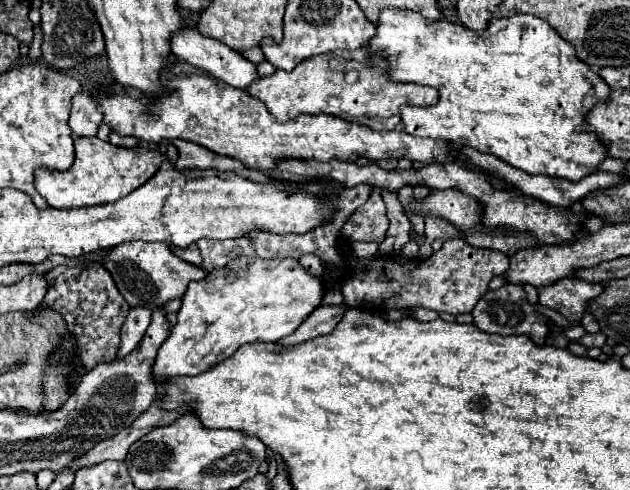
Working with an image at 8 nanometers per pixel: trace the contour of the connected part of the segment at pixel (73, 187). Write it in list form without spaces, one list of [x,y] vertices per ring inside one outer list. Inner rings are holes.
[[[76,138],[74,140],[76,158],[74,164],[64,172],[52,172],[48,168],[36,168],[36,190],[52,208],[82,208],[94,204],[116,202],[122,196],[128,196],[138,186],[148,182],[162,162],[168,160],[175,164],[178,151],[172,144],[165,154],[150,148],[122,148],[100,138]],[[80,204],[80,206],[72,206]]]

